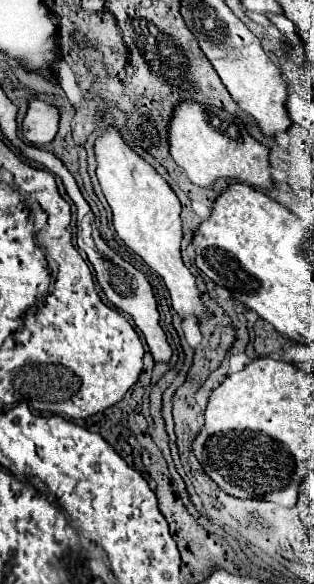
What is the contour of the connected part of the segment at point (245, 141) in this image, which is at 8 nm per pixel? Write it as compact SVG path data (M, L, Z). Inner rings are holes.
M179 103L169 125L169 145L177 165L203 189L211 189L217 179L235 179L255 189L273 189L269 149L247 133L241 119L219 107Z

